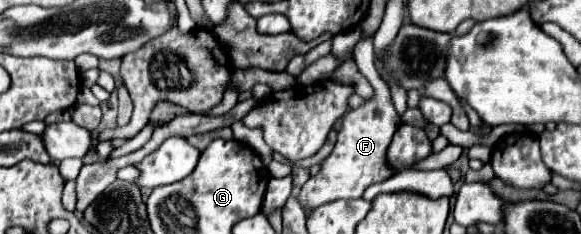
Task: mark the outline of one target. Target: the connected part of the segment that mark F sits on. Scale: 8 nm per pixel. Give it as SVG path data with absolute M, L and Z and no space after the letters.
M372 37L358 41L358 45L354 47L354 59L356 59L360 73L372 85L374 97L368 99L364 105L350 109L342 117L342 125L338 129L338 141L336 141L334 151L330 153L328 159L324 159L320 173L316 177L310 177L304 183L298 201L302 205L310 205L310 209L316 209L318 205L324 205L324 203L330 203L336 199L358 199L372 183L386 181L398 173L396 169L390 167L390 163L386 159L386 151L388 151L394 131L400 125L400 115L396 115L388 85L382 81L382 77L378 75L378 71L374 67Z

